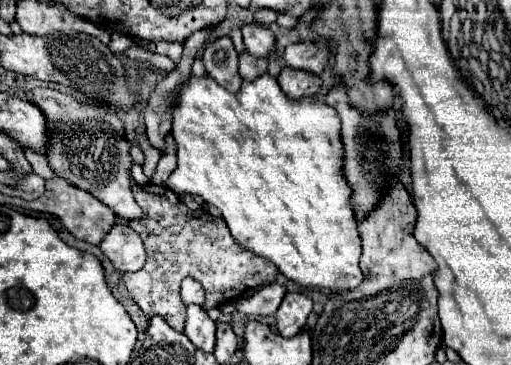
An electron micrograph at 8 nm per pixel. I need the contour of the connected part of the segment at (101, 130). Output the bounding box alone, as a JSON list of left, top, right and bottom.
[28,87,144,221]

